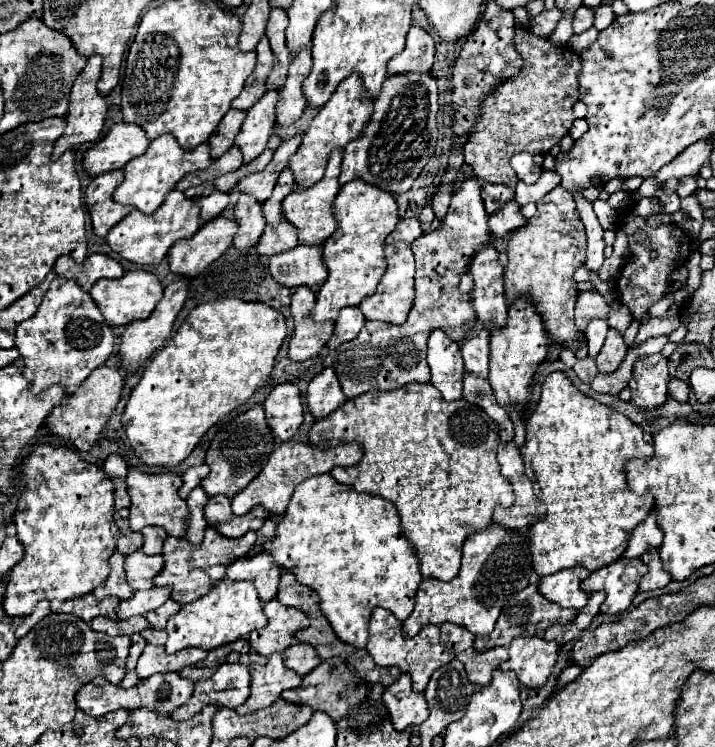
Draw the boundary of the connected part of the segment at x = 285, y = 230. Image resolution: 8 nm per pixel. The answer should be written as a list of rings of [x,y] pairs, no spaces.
[[[282,220],[276,228],[272,226],[266,226],[264,228],[264,234],[260,236],[258,244],[256,244],[256,250],[262,254],[262,256],[274,256],[274,254],[280,254],[280,252],[288,252],[292,248],[296,248],[298,244],[298,236],[296,236],[296,228],[292,224],[288,224],[286,220]]]

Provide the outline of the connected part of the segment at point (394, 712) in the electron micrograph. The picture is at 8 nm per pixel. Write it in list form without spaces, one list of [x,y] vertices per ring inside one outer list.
[[[402,674],[394,684],[390,684],[384,690],[382,700],[396,730],[418,726],[428,718],[428,704],[424,700],[424,694],[412,690],[412,680],[408,674]]]

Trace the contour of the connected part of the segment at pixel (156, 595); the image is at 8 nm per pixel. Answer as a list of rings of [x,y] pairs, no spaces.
[[[150,588],[150,590],[138,590],[130,600],[122,600],[116,608],[116,614],[120,620],[126,620],[136,614],[148,614],[156,608],[160,608],[172,594],[172,588]]]

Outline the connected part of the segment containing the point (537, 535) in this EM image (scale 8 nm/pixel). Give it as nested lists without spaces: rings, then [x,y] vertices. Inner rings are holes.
[[[552,372],[546,378],[538,408],[526,420],[526,444],[520,450],[534,494],[548,510],[544,520],[532,524],[528,534],[538,576],[550,576],[552,572],[574,568],[576,564],[596,572],[600,566],[604,568],[622,558],[632,530],[642,524],[654,508],[652,494],[636,496],[630,492],[626,484],[626,462],[632,458],[648,458],[652,452],[654,448],[644,440],[642,428],[624,414],[578,392],[562,372]]]

